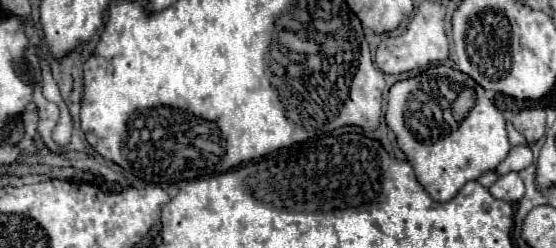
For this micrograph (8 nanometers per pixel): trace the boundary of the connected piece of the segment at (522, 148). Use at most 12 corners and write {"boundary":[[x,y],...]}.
{"boundary":[[527,145],[511,147],[497,175],[519,173],[533,163]]}

